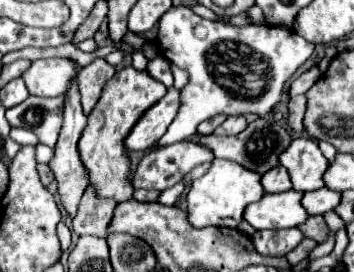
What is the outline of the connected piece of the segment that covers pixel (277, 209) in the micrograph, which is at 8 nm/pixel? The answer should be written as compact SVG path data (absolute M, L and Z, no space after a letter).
M286 190L280 194L264 194L258 202L252 202L244 210L244 220L256 230L294 228L300 226L308 214L300 204L302 192Z

